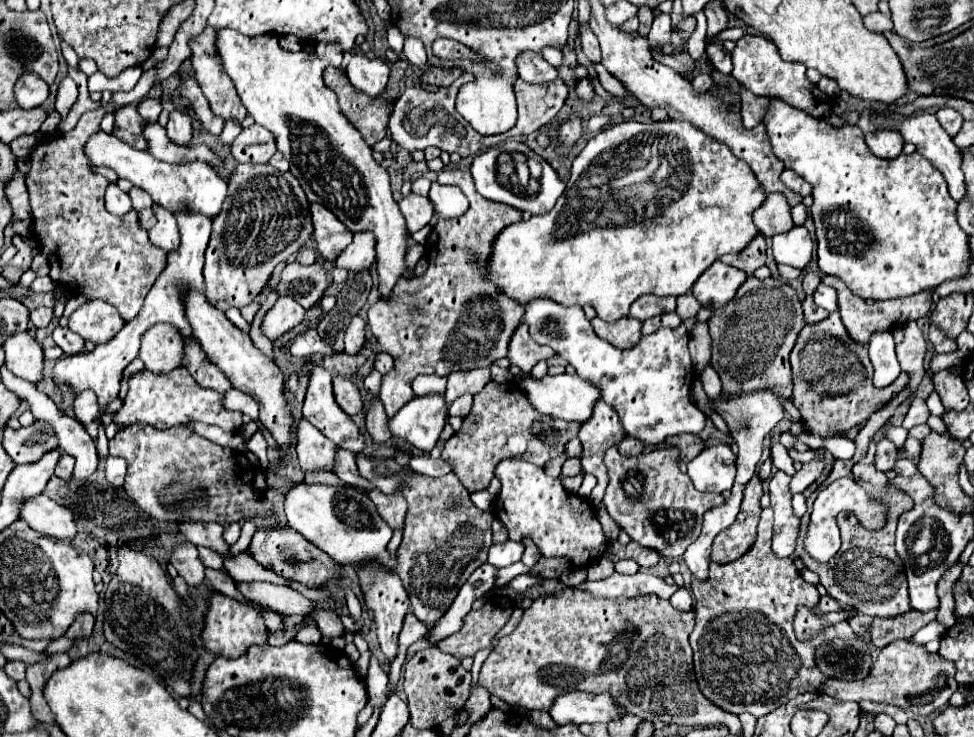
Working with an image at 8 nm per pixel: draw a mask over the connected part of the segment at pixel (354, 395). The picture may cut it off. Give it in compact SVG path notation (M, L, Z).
M336 376L332 382L332 388L334 388L334 398L336 398L338 406L348 416L356 416L362 411L362 396L360 396L360 390L354 382L350 382L348 378Z

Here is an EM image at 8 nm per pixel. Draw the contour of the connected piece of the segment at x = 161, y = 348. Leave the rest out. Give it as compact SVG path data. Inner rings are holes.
M154 324L142 334L142 346L138 358L152 374L166 374L172 368L182 366L182 338L170 324Z

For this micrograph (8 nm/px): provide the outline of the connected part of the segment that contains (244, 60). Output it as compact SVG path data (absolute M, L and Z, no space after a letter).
M228 28L216 30L216 50L248 114L274 134L278 150L290 160L290 172L300 180L308 200L332 210L352 232L374 232L380 294L388 298L396 280L406 272L406 224L392 198L388 172L374 162L372 148L346 122L336 94L322 80L326 66L342 64L342 54L336 54L334 44L316 44L312 54L288 52L280 48L274 34L244 36Z

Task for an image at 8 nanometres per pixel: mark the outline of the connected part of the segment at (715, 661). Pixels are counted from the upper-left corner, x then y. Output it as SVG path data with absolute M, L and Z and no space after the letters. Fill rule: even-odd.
M772 508L762 510L760 524L758 524L758 538L754 546L736 562L730 564L714 564L710 562L708 578L698 580L692 576L690 590L696 600L696 626L690 634L690 646L694 650L694 674L698 688L702 688L702 694L710 698L718 708L730 712L730 714L742 714L748 712L756 718L770 714L778 706L784 706L790 698L796 698L804 692L822 692L822 684L828 682L826 674L822 674L814 662L814 650L822 646L822 642L834 640L834 638L852 638L854 632L846 622L830 626L822 636L800 642L794 636L792 630L792 618L798 604L804 604L808 608L814 608L820 600L816 586L802 580L800 572L796 570L794 562L790 558L776 558L772 554Z

